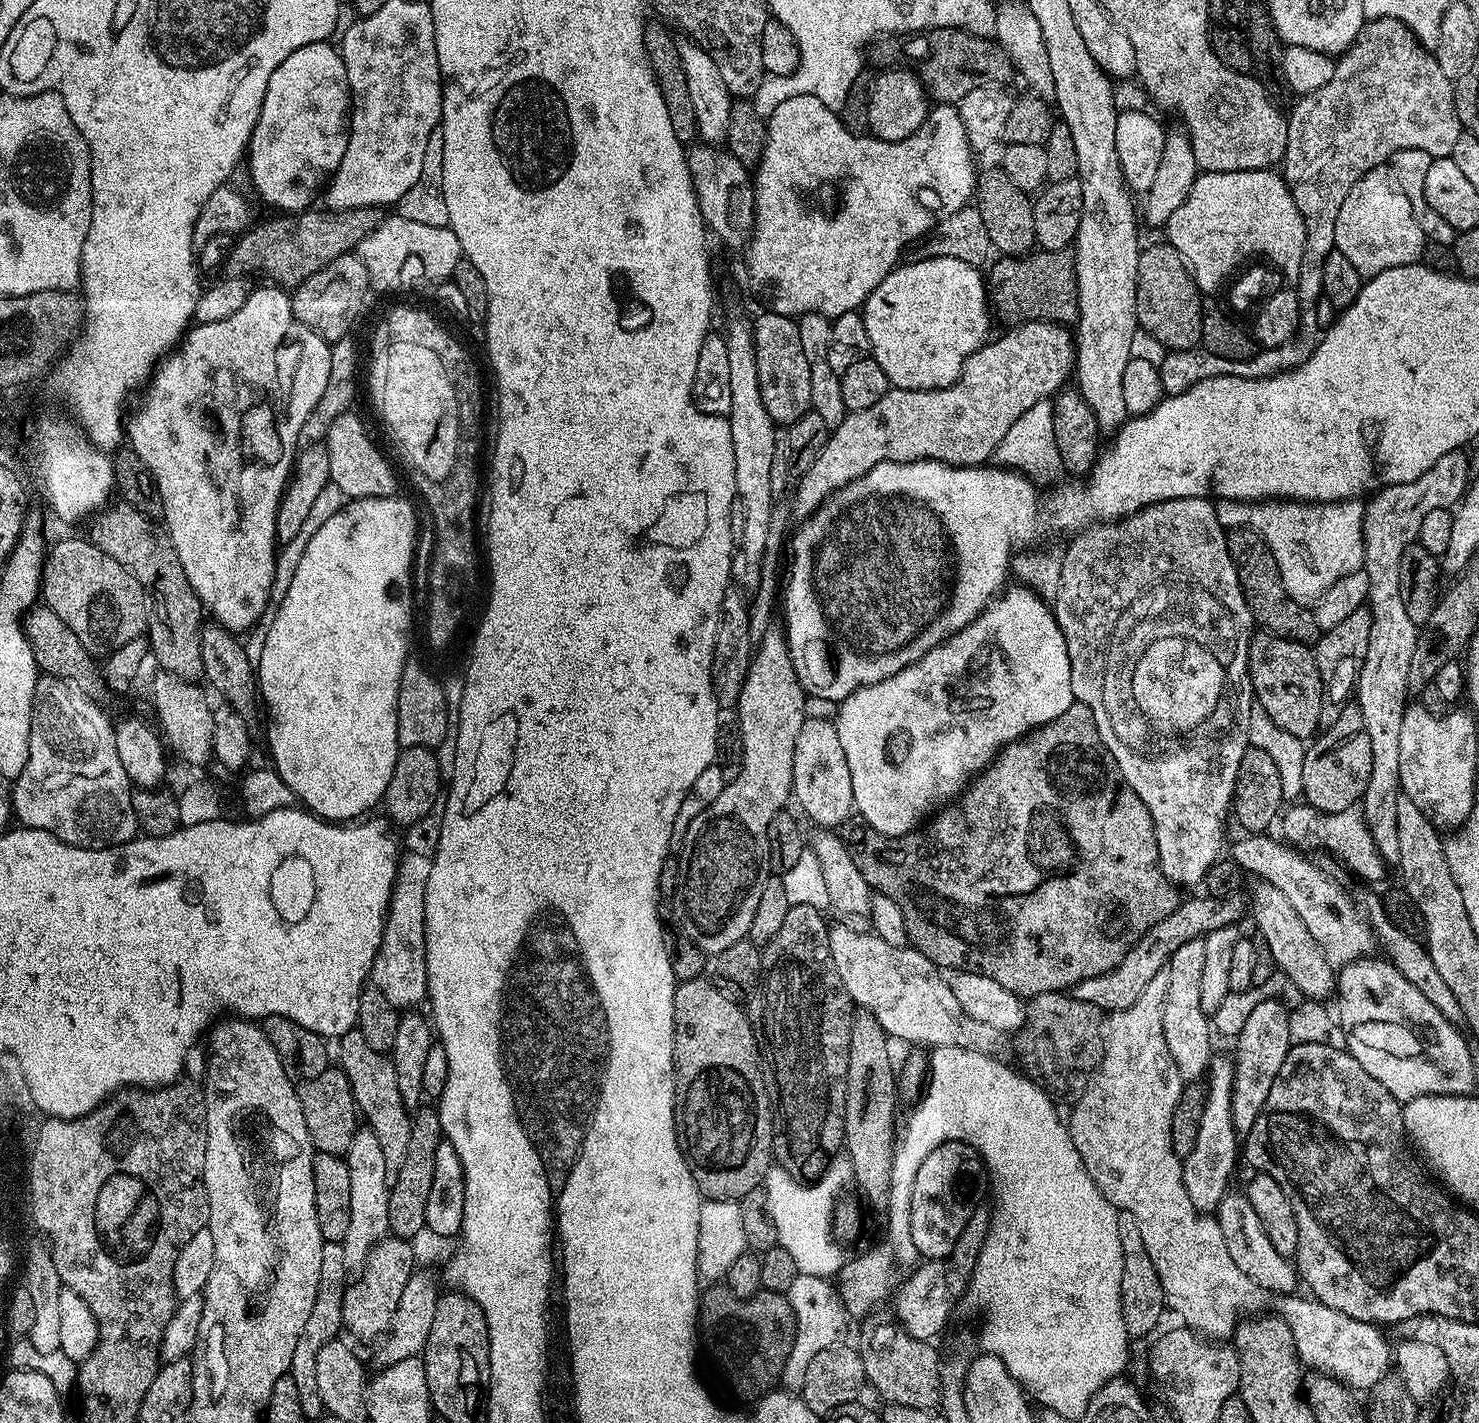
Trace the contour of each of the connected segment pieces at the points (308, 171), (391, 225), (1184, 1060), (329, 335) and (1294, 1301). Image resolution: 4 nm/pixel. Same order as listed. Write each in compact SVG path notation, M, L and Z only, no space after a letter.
M331 43L294 50L274 74L262 102L262 114L248 143L246 168L252 188L284 214L311 209L316 187L338 170L348 145L350 93L346 66Z
M399 214L381 219L379 226L362 241L363 254L368 260L368 269L371 269L372 279L380 288L387 288L393 284L394 277L400 271L401 261L412 252L420 256L424 262L424 275L429 281L447 281L452 275L454 266L462 258L458 234L452 228L426 226L419 222L410 222L410 218L402 218Z
M1203 939L1191 940L1178 946L1166 965L1170 986L1166 986L1166 1006L1162 1006L1162 1030L1166 1033L1166 1046L1170 1046L1174 1066L1178 1066L1180 1079L1185 1082L1199 1081L1207 1073L1208 1062L1214 1055L1213 1025L1209 1013L1202 1010L1201 983L1205 954Z
M342 259L332 264L329 271L320 272L318 276L310 274L306 282L302 282L291 293L292 313L310 330L314 330L324 340L335 342L343 340L349 335L348 331L353 330L356 324L353 319L353 312L356 312L357 304L360 304L360 295L364 291L365 269L360 267L356 260Z
M1296 1295L1283 1297L1282 1315L1292 1331L1301 1365L1333 1376L1353 1390L1370 1390L1383 1376L1389 1375L1394 1364L1394 1348L1391 1343L1388 1345L1387 1338L1380 1333L1383 1331L1377 1325L1350 1318L1350 1314L1332 1310L1330 1306L1319 1304L1315 1298L1303 1300Z

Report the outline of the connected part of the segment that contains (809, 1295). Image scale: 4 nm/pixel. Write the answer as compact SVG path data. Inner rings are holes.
M799 1274L786 1295L795 1312L796 1334L795 1342L791 1346L790 1357L787 1358L780 1381L787 1391L798 1392L804 1387L806 1369L814 1355L845 1339L844 1334L850 1324L850 1317L837 1287L825 1277Z

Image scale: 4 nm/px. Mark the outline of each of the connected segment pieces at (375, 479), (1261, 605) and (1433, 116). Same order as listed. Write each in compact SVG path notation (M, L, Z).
M349 410L334 420L334 426L328 431L326 447L330 454L330 481L342 490L345 498L361 500L371 496L397 495L396 476L390 465L384 461L382 453L376 449L374 441L368 437L364 424Z
M1233 528L1228 532L1228 549L1248 608L1252 611L1253 621L1263 631L1273 632L1276 636L1299 644L1315 645L1322 633L1312 608L1298 604L1288 597L1286 586L1282 586L1282 574L1278 570L1278 562L1263 536L1259 536L1252 528Z
M1390 17L1369 19L1362 26L1362 30L1354 43L1336 60L1334 78L1330 78L1330 82L1326 82L1326 86L1322 86L1318 90L1303 93L1297 100L1300 101L1293 106L1292 113L1289 111L1286 116L1288 121L1288 141L1286 142L1286 150L1282 161L1283 178L1288 183L1288 189L1294 198L1294 206L1298 206L1298 210L1302 214L1302 222L1306 226L1306 246L1302 254L1302 266L1298 270L1298 278L1294 281L1294 288L1319 288L1322 291L1322 265L1326 263L1326 254L1334 251L1336 246L1334 242L1334 222L1338 222L1338 210L1342 210L1342 202L1346 202L1346 194L1350 194L1354 182L1362 179L1371 168L1387 165L1388 161L1392 159L1392 155L1398 150L1410 150L1413 148L1414 150L1426 150L1426 154L1433 157L1451 157L1454 142L1458 142L1462 129L1460 119L1456 113L1454 80L1447 77L1439 69L1433 53L1419 43L1411 29L1406 27L1402 21Z

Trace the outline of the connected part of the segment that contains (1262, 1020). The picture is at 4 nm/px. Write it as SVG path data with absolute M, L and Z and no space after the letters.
M1281 999L1260 1001L1251 1011L1241 1032L1234 1037L1236 1069L1232 1087L1232 1117L1237 1137L1247 1137L1254 1126L1266 1102L1266 1094L1270 1094L1270 1086L1274 1086L1274 1078L1278 1070L1282 1070L1282 1062L1286 1062L1286 1054L1292 1049L1289 1011L1289 1006Z

